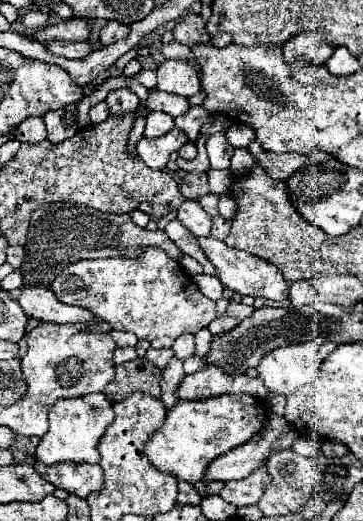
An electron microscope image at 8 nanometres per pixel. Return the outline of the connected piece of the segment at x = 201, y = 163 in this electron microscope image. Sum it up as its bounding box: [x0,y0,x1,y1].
[176,137,210,171]

